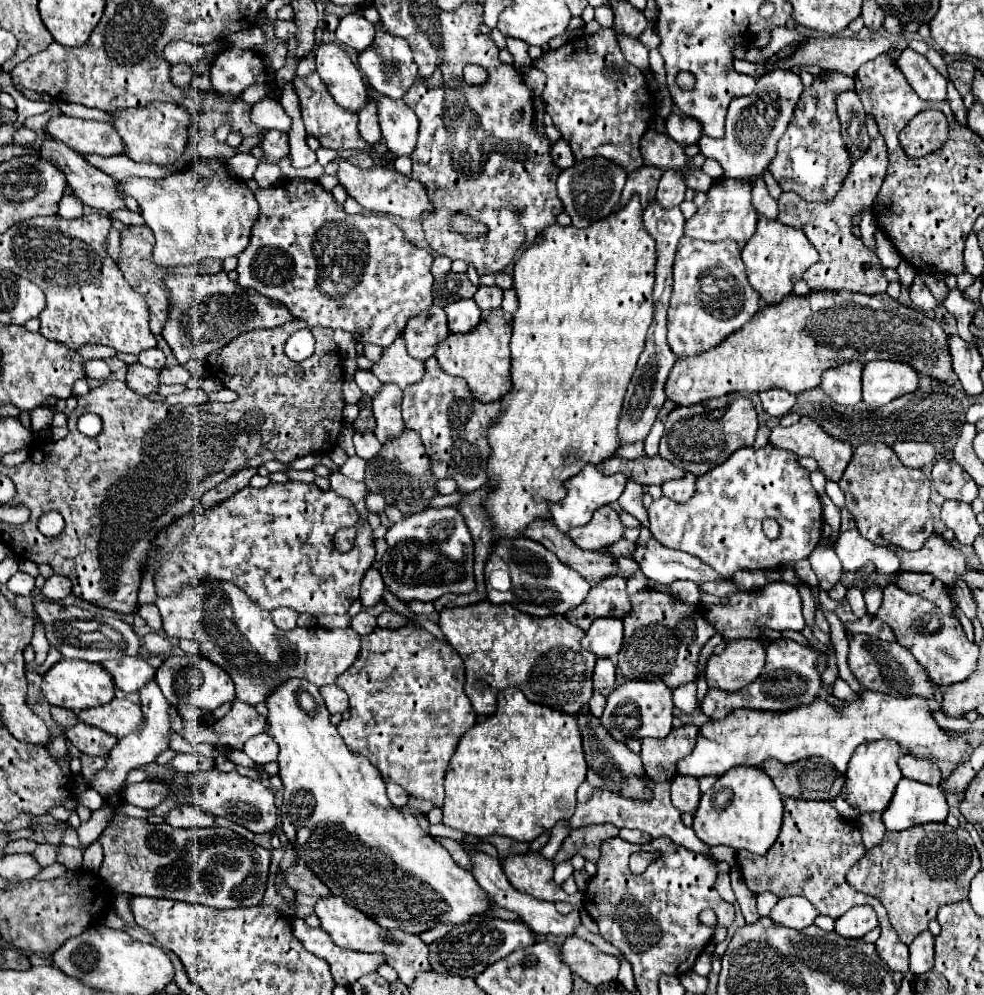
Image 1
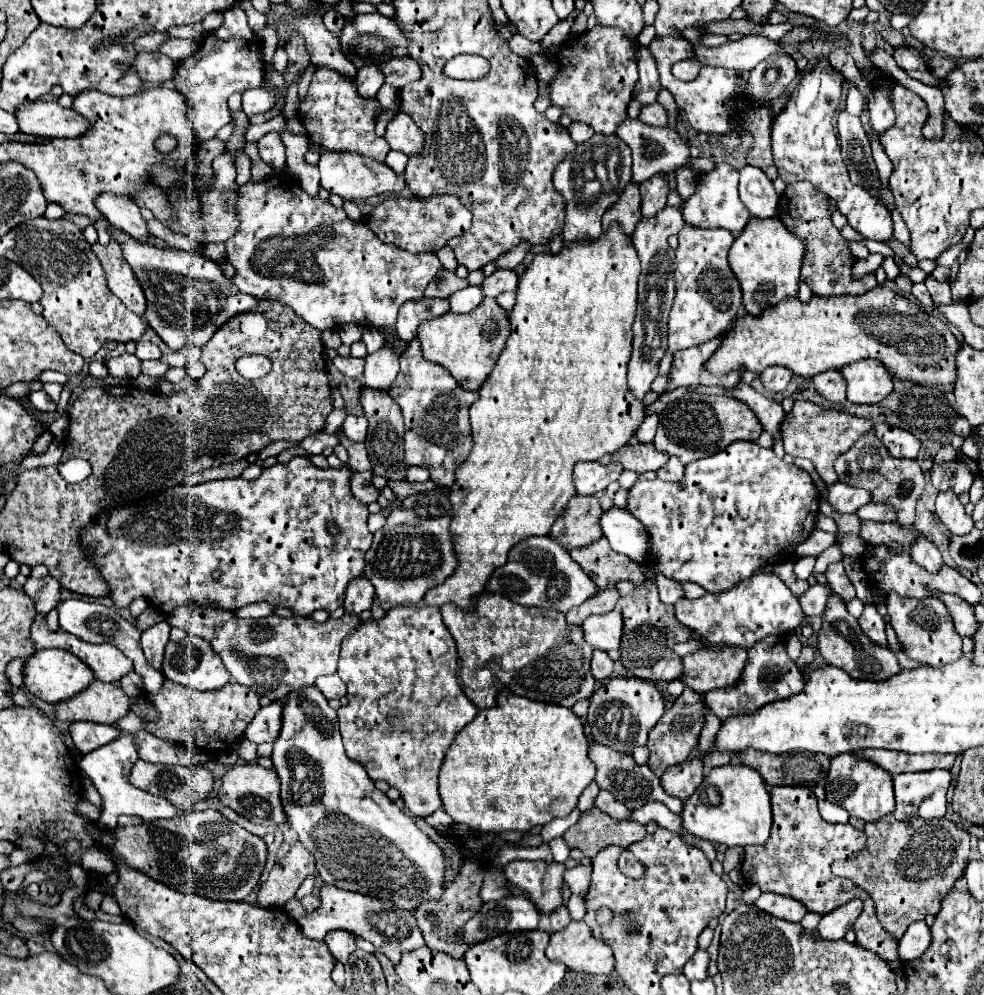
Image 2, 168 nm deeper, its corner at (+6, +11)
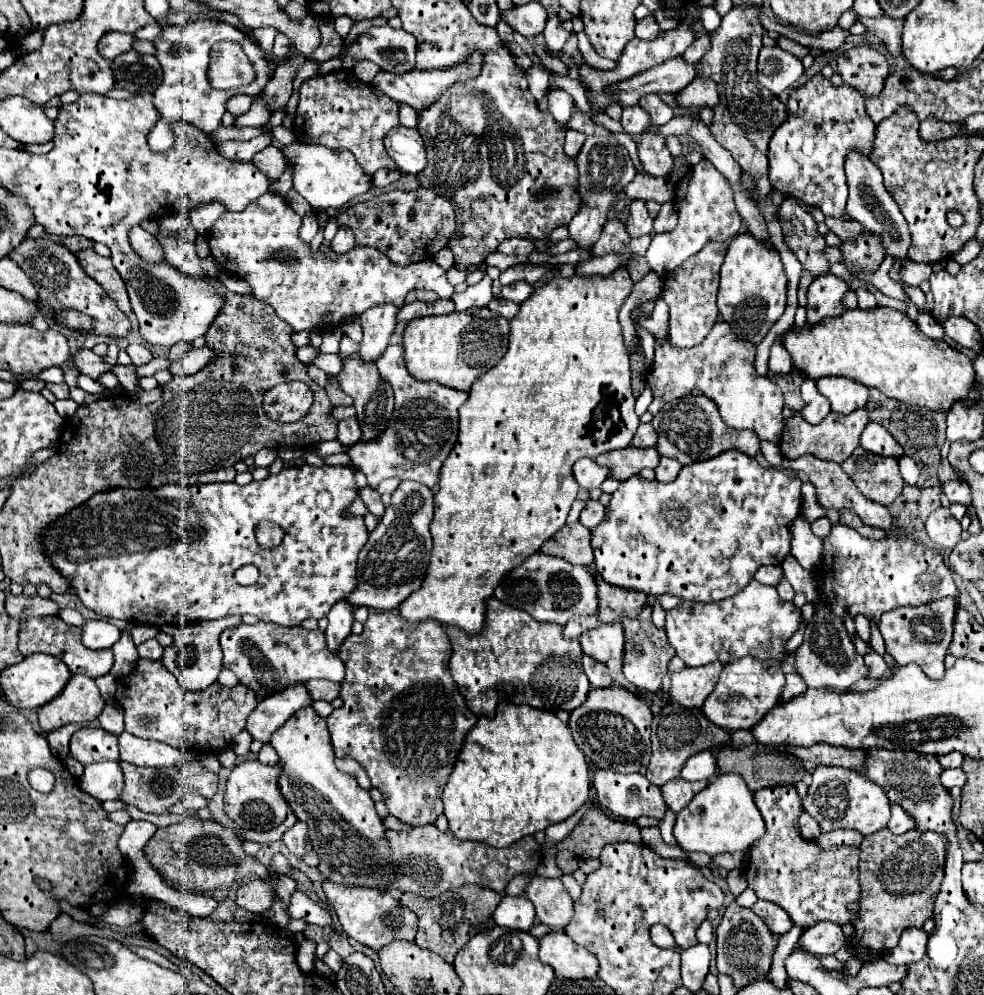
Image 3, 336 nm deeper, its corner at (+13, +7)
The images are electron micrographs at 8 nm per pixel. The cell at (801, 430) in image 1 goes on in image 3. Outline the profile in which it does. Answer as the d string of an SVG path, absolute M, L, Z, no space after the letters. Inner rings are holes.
M856 410L852 414L836 414L836 412L830 412L820 424L812 426L808 424L800 412L794 412L792 418L786 420L786 426L784 426L784 432L782 432L782 438L778 442L780 446L780 452L784 454L784 458L788 460L794 460L794 458L800 458L804 454L812 454L816 458L822 458L822 460L832 460L832 462L842 462L846 460L852 450L860 444L860 434L862 430L866 428L868 424L868 414L866 410Z

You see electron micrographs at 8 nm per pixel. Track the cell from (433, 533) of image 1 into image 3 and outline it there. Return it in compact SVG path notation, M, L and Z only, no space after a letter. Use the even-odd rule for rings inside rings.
M402 482L392 494L392 502L386 508L380 524L370 532L368 542L358 556L358 586L348 596L354 606L366 606L374 610L394 610L412 592L416 592L426 576L432 552L430 522L434 512L434 492L416 482Z

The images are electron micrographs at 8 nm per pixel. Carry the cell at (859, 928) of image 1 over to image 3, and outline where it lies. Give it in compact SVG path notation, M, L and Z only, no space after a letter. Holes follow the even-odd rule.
M820 922L812 928L806 928L800 938L802 950L810 954L820 954L820 956L836 954L844 942L846 942L844 932L834 922Z

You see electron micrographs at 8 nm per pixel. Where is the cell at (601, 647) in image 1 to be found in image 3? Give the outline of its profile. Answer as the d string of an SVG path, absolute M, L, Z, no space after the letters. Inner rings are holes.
M600 624L580 636L584 654L598 662L608 662L610 658L622 658L624 654L624 630L622 624Z

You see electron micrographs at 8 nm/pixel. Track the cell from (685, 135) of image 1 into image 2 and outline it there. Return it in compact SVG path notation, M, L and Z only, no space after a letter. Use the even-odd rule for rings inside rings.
M649 104L649 106L643 106L641 112L639 112L639 120L643 124L649 124L649 126L665 126L667 124L667 112L661 104Z

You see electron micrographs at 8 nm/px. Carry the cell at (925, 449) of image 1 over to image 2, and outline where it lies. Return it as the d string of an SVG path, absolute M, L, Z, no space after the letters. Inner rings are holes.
M885 422L875 424L875 436L881 440L881 444L893 454L903 458L917 458L917 452L921 448L919 438L915 438L911 432L889 426Z

